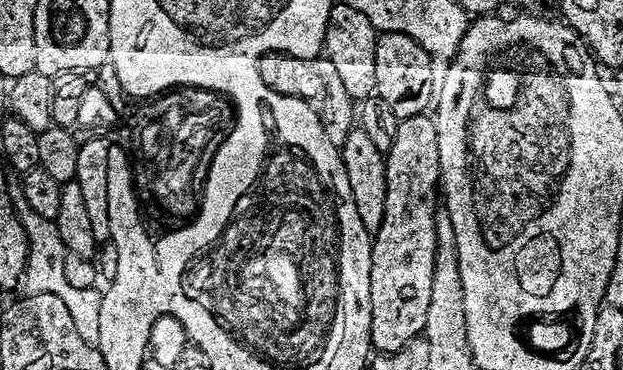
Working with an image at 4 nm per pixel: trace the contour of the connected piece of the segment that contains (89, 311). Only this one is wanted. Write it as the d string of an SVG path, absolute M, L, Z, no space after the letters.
M27 204L21 205L18 217L24 235L28 238L28 255L26 256L26 268L22 279L22 290L29 294L53 294L58 296L70 308L70 316L74 316L74 325L82 335L82 340L91 346L98 343L98 312L102 312L103 293L96 288L73 288L62 276L62 264L64 263L65 248L62 244L62 236L58 232L55 222L38 216Z

